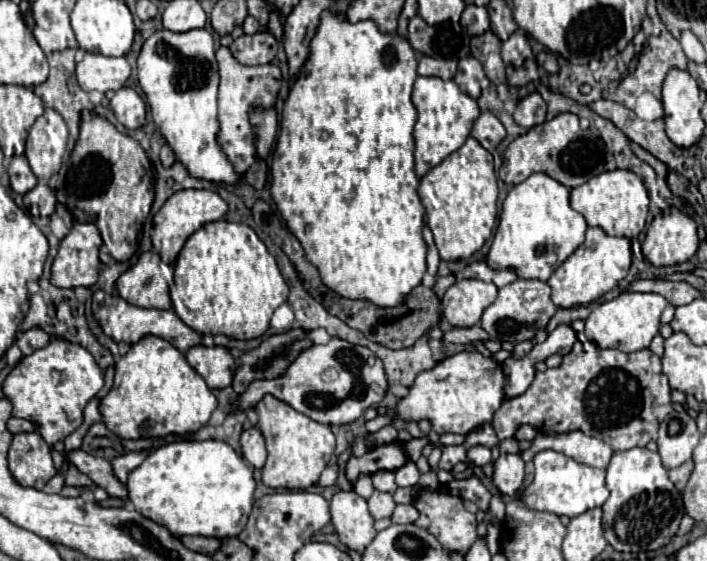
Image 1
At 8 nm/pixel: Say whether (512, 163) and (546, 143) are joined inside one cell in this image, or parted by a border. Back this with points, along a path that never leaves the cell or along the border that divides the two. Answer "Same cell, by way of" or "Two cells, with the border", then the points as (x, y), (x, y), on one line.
Same cell, by way of (518, 146)

